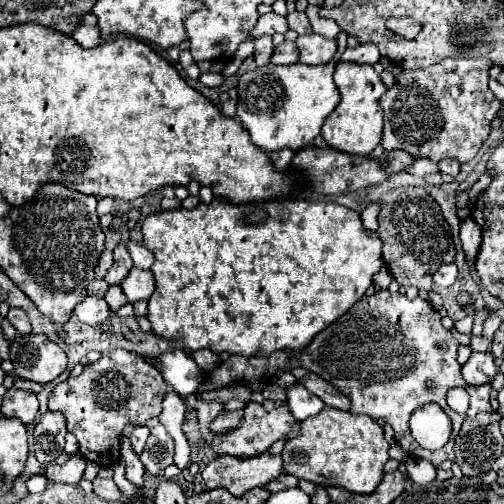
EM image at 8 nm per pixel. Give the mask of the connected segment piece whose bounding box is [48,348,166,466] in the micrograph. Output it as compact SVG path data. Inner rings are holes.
M112 350L98 362L84 366L78 378L58 384L48 396L48 410L60 410L66 416L68 432L78 438L80 454L98 466L114 466L120 458L120 438L128 424L144 424L160 416L166 384L142 356L128 350Z

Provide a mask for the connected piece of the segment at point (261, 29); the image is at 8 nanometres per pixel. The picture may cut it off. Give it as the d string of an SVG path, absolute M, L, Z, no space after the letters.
M268 12L268 14L262 14L258 18L258 22L256 22L254 30L252 30L252 36L256 36L256 38L262 36L262 34L270 34L272 36L276 32L280 32L280 34L288 32L286 18L280 16L280 14L276 14L276 12Z

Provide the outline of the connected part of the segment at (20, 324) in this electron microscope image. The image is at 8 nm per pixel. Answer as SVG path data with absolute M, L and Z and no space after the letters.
M10 308L6 318L8 318L10 324L18 330L18 334L30 334L30 322L28 322L28 316L26 316L24 310L20 310L20 308Z

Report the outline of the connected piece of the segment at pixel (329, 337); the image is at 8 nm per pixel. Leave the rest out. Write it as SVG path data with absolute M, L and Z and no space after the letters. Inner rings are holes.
M388 290L364 296L360 300L360 304L356 304L354 308L350 308L350 312L346 312L344 316L340 316L340 320L336 320L334 324L330 324L328 328L324 328L320 334L316 334L316 338L308 344L308 348L304 348L302 354L296 354L296 366L304 366L310 372L318 374L320 378L328 380L330 384L334 384L340 392L344 392L350 400L352 406L350 410L354 414L366 414L376 422L386 422L394 428L394 438L400 444L400 448L406 454L412 454L416 458L424 458L428 462L432 462L436 468L444 462L444 460L454 460L454 438L460 432L460 426L466 418L474 418L480 412L492 412L490 406L490 384L482 384L482 386L470 386L464 382L462 374L460 374L460 364L456 360L456 348L458 348L458 340L452 336L450 330L446 330L440 324L440 314L422 298L416 300L408 300L404 294L390 294ZM448 388L466 388L466 392L470 394L470 408L466 414L458 414L454 412L448 404L446 404L446 394ZM426 402L436 402L442 406L442 410L452 418L452 440L440 448L440 450L424 450L420 448L412 438L410 438L410 430L408 430L408 418L410 414L426 404Z

